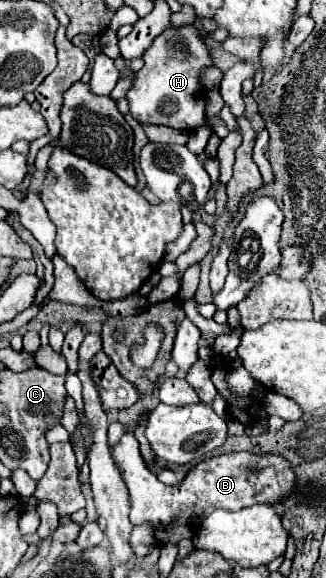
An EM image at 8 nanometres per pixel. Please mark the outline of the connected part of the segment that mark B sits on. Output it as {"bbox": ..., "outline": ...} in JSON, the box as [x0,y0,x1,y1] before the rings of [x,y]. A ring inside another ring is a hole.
{"bbox":[111,432,295,546],"outline":[[[133,432],[123,434],[123,438],[111,448],[111,458],[117,464],[129,492],[131,522],[133,524],[151,522],[155,526],[159,546],[165,544],[167,540],[177,544],[183,538],[191,538],[201,520],[209,516],[209,512],[213,512],[215,508],[239,510],[253,504],[273,504],[283,496],[287,496],[287,492],[291,492],[295,484],[295,474],[285,458],[275,454],[257,456],[257,454],[233,452],[209,458],[197,464],[181,484],[165,486],[145,466],[145,460],[139,452],[139,442],[133,436]],[[173,516],[179,516],[179,520],[173,522]]]}

